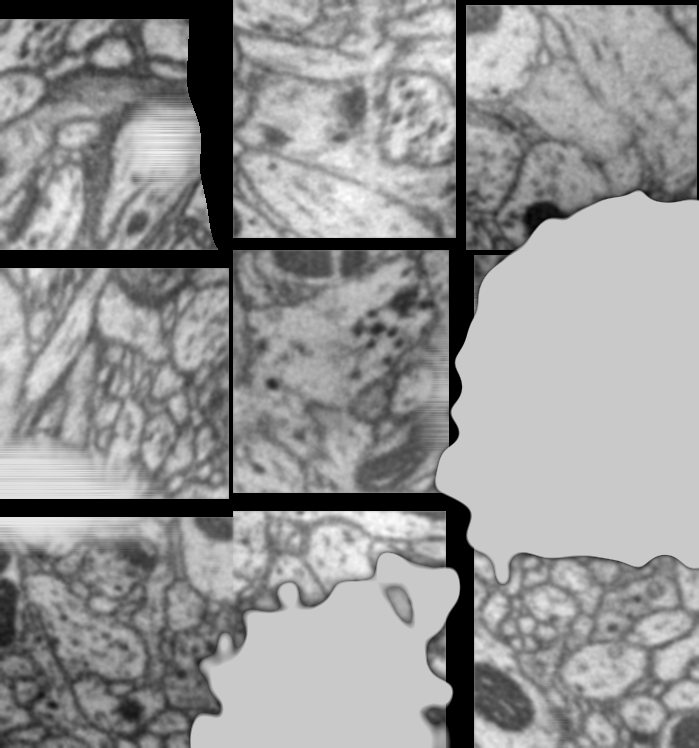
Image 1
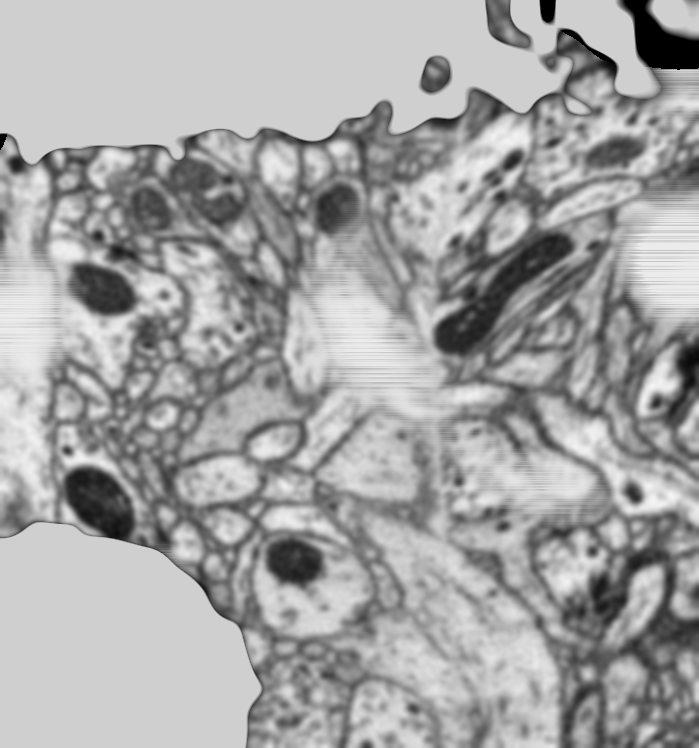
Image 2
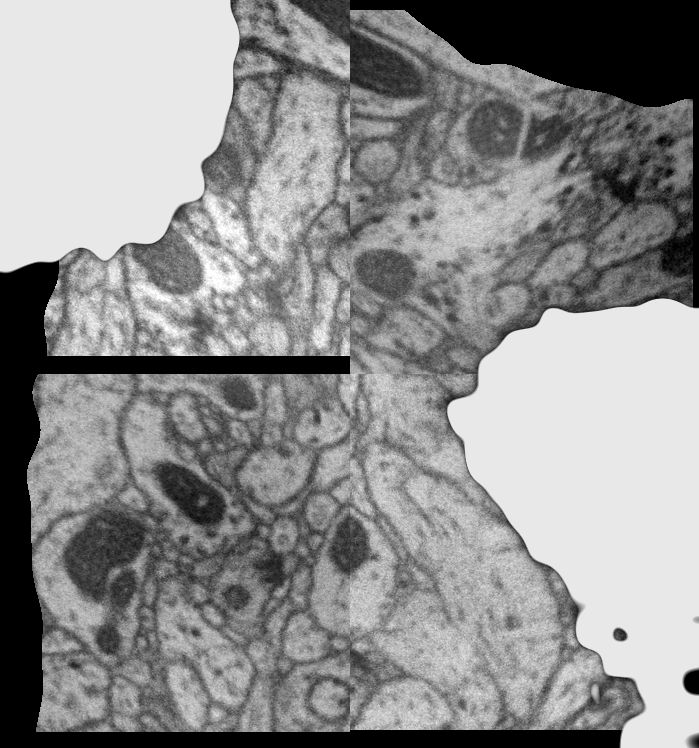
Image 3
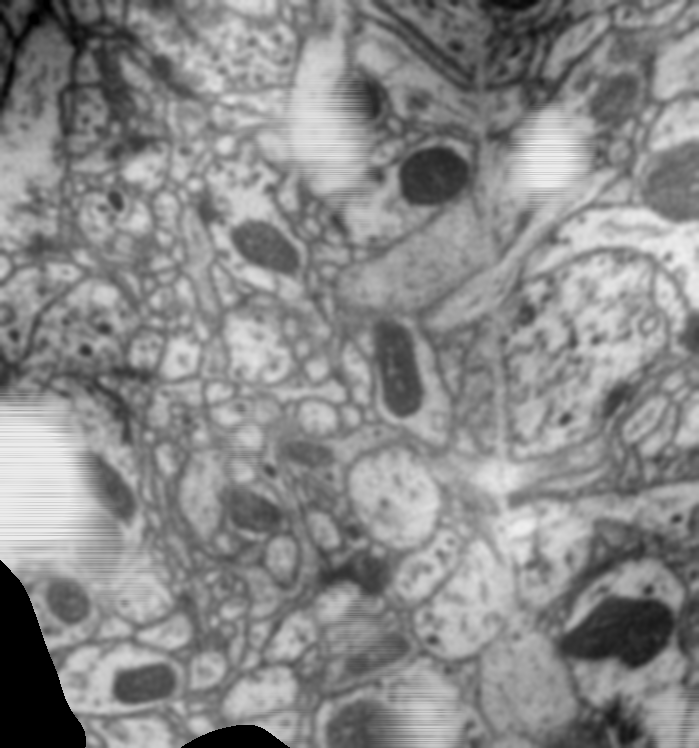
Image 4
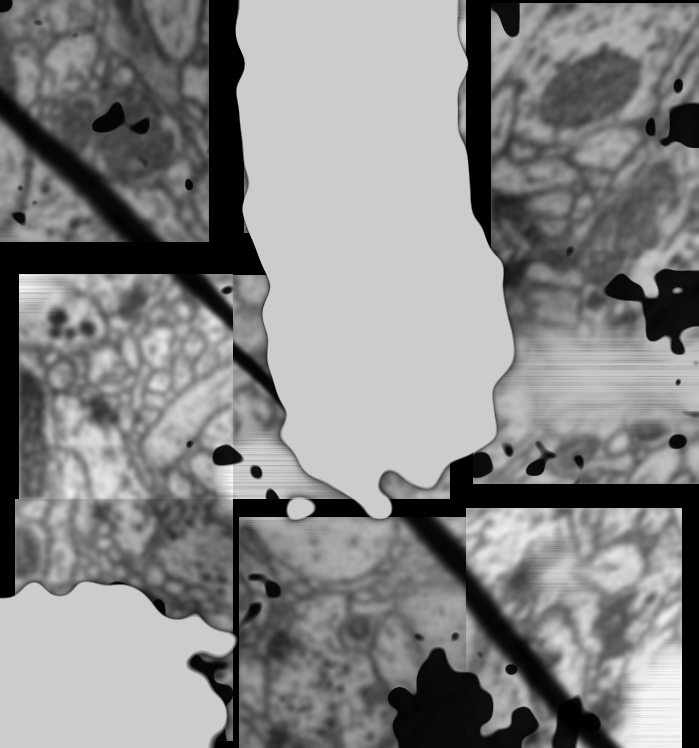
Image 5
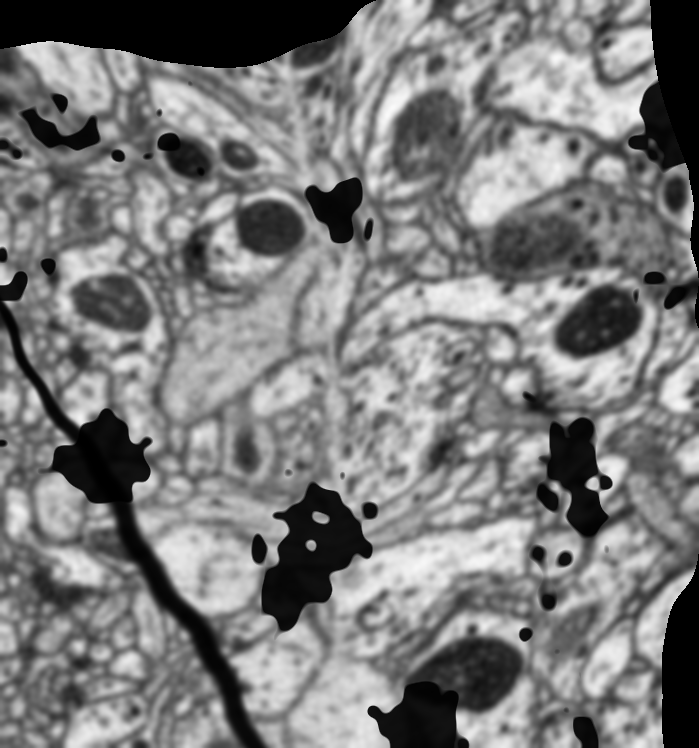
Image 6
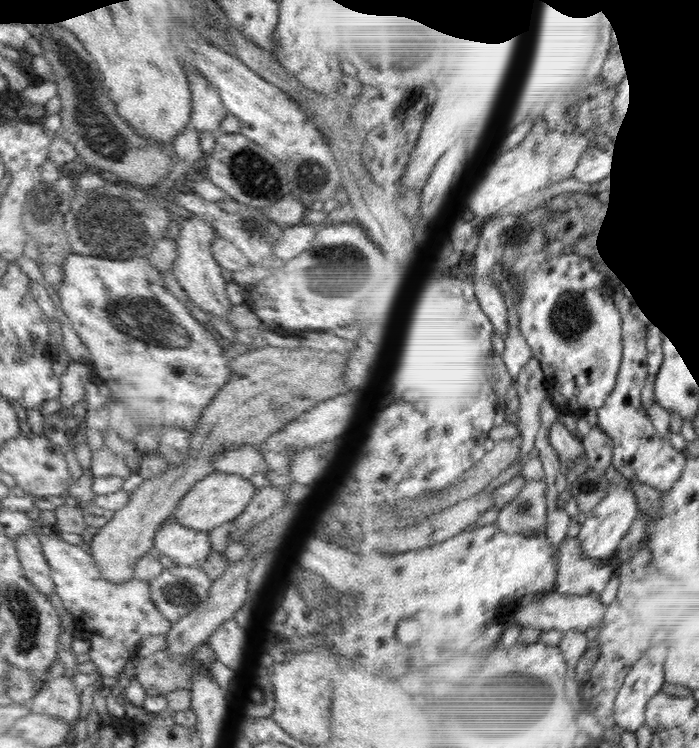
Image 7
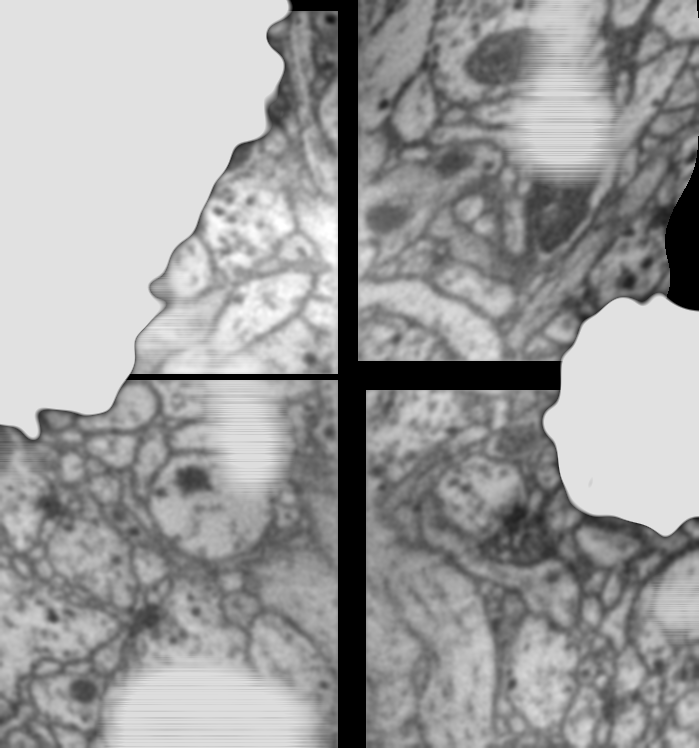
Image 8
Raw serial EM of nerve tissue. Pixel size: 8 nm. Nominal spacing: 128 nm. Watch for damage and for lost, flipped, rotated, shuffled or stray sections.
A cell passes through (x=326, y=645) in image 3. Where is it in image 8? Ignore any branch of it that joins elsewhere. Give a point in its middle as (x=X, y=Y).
(x=150, y=568)

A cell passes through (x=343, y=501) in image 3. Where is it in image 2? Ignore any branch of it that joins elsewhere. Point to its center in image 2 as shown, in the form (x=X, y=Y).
(x=309, y=519)

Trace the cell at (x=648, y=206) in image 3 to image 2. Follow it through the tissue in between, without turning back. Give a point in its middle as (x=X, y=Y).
(x=605, y=195)

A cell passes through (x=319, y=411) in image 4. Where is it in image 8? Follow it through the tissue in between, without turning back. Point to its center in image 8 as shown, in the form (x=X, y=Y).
(x=125, y=407)

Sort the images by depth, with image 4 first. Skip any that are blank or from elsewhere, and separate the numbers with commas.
4, 6, 7, 5, 8, 2, 1, 3

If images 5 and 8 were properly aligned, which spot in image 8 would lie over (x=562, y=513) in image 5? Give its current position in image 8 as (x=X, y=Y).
(x=524, y=478)

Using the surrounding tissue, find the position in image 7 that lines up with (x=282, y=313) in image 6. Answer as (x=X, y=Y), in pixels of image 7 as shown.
(x=353, y=344)

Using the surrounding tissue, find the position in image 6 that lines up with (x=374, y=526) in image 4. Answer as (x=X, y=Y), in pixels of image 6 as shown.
(x=188, y=584)

